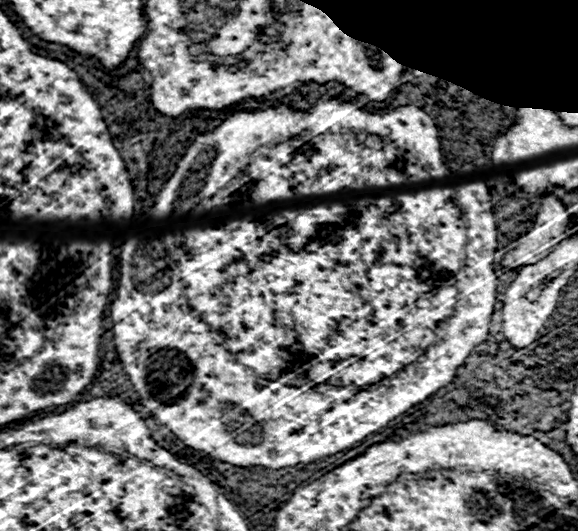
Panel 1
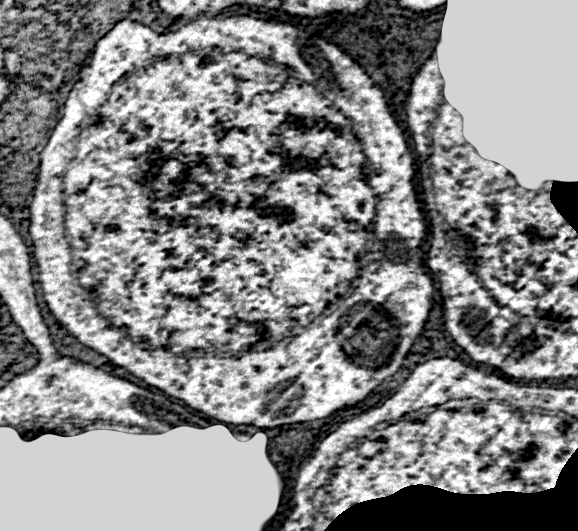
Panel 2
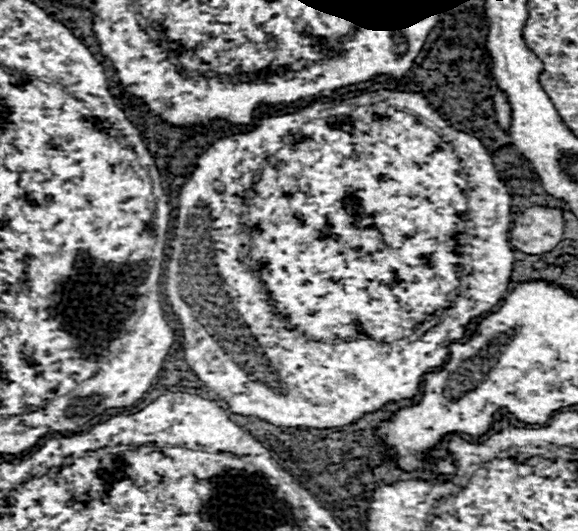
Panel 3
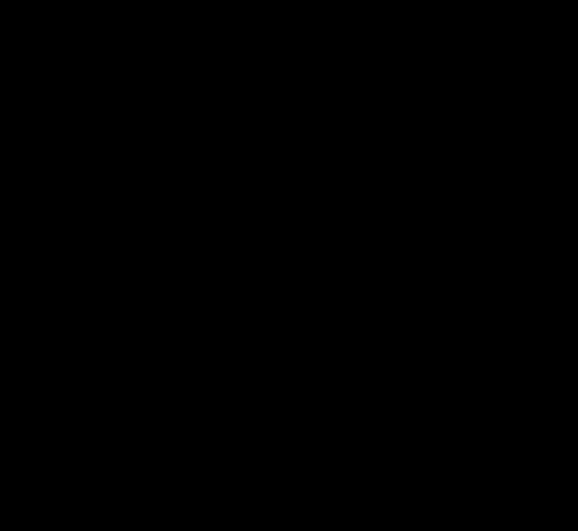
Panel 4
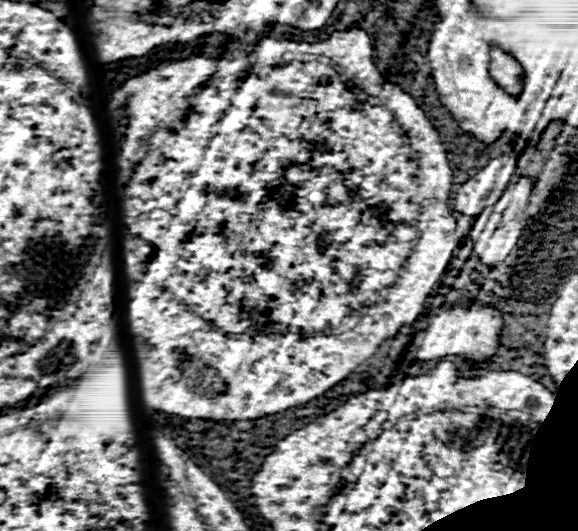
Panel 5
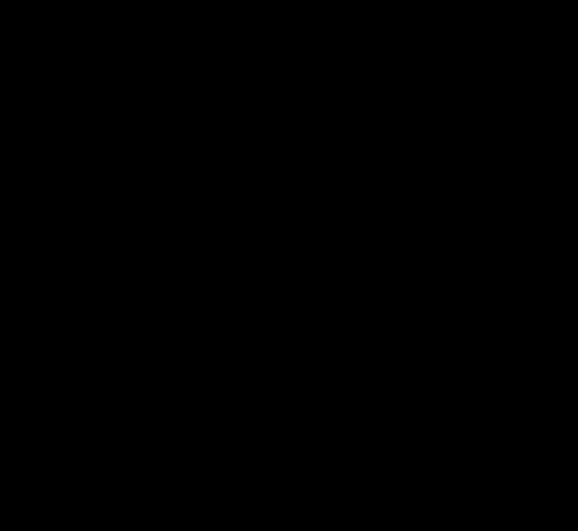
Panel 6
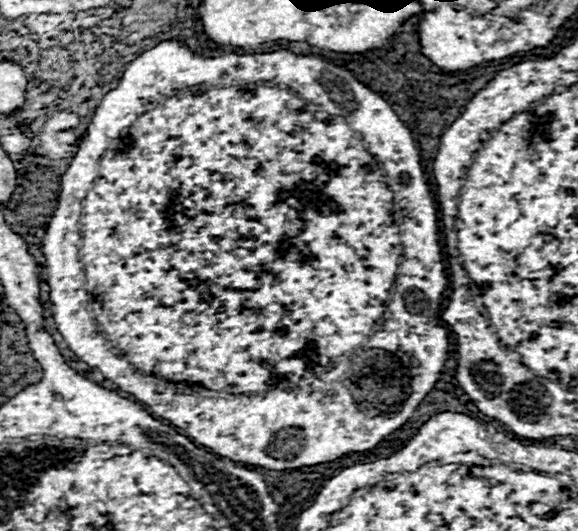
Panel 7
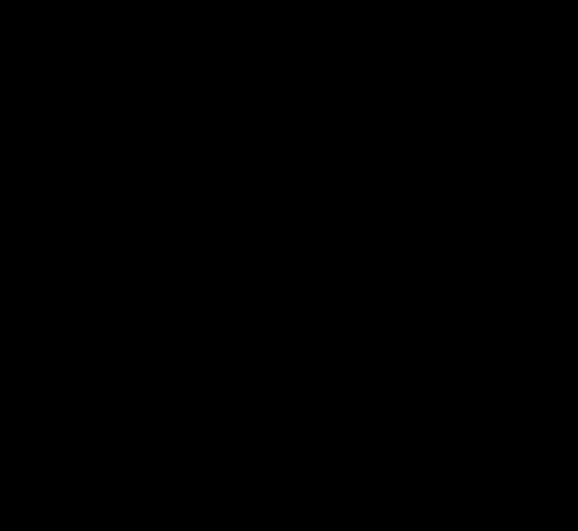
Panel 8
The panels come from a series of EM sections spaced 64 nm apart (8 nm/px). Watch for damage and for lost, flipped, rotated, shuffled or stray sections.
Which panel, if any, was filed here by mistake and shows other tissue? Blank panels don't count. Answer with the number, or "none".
none

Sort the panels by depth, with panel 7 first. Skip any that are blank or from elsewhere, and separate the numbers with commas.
7, 2, 1, 5, 3

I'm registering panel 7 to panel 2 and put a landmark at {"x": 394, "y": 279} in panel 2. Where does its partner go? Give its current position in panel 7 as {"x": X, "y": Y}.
{"x": 409, "y": 329}

